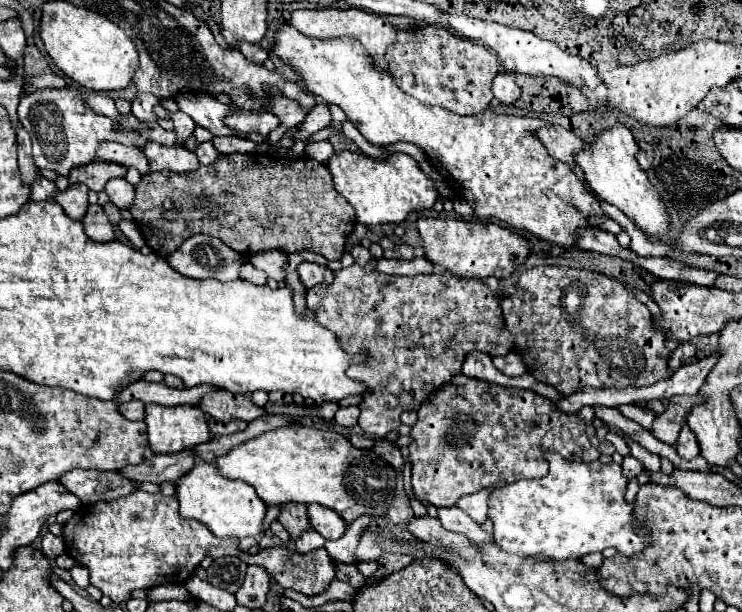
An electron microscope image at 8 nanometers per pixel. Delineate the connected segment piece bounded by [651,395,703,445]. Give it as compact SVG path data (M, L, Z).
M681 395L681 397L673 397L671 399L671 405L665 413L661 413L655 423L653 423L653 435L665 443L675 443L677 437L679 437L679 431L685 423L685 417L687 417L687 411L691 411L693 405L701 403L703 397L701 395Z

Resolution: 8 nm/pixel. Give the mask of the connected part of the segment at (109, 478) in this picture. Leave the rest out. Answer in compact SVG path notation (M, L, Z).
M69 471L69 475L63 475L59 481L85 505L115 501L137 491L137 483L119 471Z

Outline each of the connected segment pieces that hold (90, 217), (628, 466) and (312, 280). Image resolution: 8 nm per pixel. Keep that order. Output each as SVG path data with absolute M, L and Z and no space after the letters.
M89 205L81 223L85 227L87 237L93 239L93 241L107 243L107 241L113 241L115 239L113 225L109 223L109 219L105 219L105 213L103 213L103 207L101 205Z
M631 455L623 459L623 465L625 465L625 477L627 477L627 479L633 479L633 477L637 477L637 475L643 471L641 461L637 461L637 459L631 457Z
M301 263L299 265L299 275L301 281L307 289L315 287L315 285L329 285L335 279L335 273L331 269L327 269L325 265L317 265L317 263Z

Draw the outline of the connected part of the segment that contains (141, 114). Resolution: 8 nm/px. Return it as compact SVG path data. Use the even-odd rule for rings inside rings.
M137 93L135 99L131 101L131 111L137 119L143 119L147 123L155 123L157 121L157 115L153 111L153 103L149 101L149 93Z

